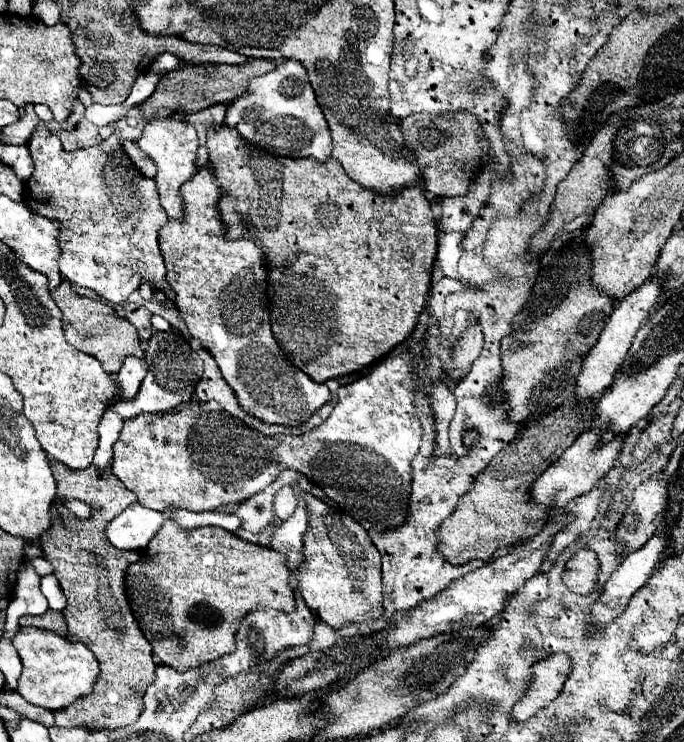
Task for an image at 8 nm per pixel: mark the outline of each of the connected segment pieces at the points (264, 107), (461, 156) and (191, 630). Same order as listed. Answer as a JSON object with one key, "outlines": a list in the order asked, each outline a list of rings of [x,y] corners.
{"outlines":[[[[285,60],[283,64],[275,66],[275,70],[251,78],[247,82],[247,90],[227,106],[223,124],[235,128],[243,140],[273,156],[313,156],[325,162],[333,150],[325,116],[315,100],[305,68],[293,60]]],[[[469,112],[455,116],[411,114],[399,122],[401,134],[405,134],[405,146],[417,154],[417,166],[421,166],[421,178],[425,178],[425,192],[435,196],[463,196],[469,190],[471,176],[477,160],[487,154],[489,142],[479,130],[477,118]]],[[[165,522],[157,536],[145,548],[141,560],[127,568],[125,590],[131,612],[145,638],[153,646],[157,662],[177,670],[187,670],[199,666],[201,662],[215,660],[221,654],[233,652],[237,628],[243,616],[255,606],[275,608],[283,612],[293,612],[295,608],[285,556],[271,548],[241,540],[233,532],[213,526],[181,530],[173,522]]]]}

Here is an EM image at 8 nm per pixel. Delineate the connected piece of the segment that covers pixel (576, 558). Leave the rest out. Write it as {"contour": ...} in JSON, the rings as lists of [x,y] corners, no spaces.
{"contour":[[[579,550],[565,564],[563,584],[577,594],[589,594],[593,590],[597,574],[599,574],[599,562],[595,558],[595,552]]]}

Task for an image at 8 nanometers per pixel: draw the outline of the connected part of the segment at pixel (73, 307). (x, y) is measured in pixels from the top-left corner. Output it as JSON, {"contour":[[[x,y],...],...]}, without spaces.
{"contour":[[[65,280],[57,286],[57,290],[51,292],[51,296],[63,312],[63,330],[65,330],[67,342],[71,346],[75,346],[79,352],[85,352],[85,354],[97,358],[107,374],[119,372],[119,368],[127,356],[143,358],[137,330],[125,318],[121,318],[107,302],[79,296],[73,290],[73,286]]]}

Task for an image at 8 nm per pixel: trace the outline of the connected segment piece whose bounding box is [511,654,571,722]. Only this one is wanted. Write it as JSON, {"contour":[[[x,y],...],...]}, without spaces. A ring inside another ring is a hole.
{"contour":[[[551,654],[531,668],[531,680],[519,702],[511,708],[513,722],[529,720],[537,710],[545,708],[563,688],[563,682],[571,670],[571,662],[565,654]]]}

